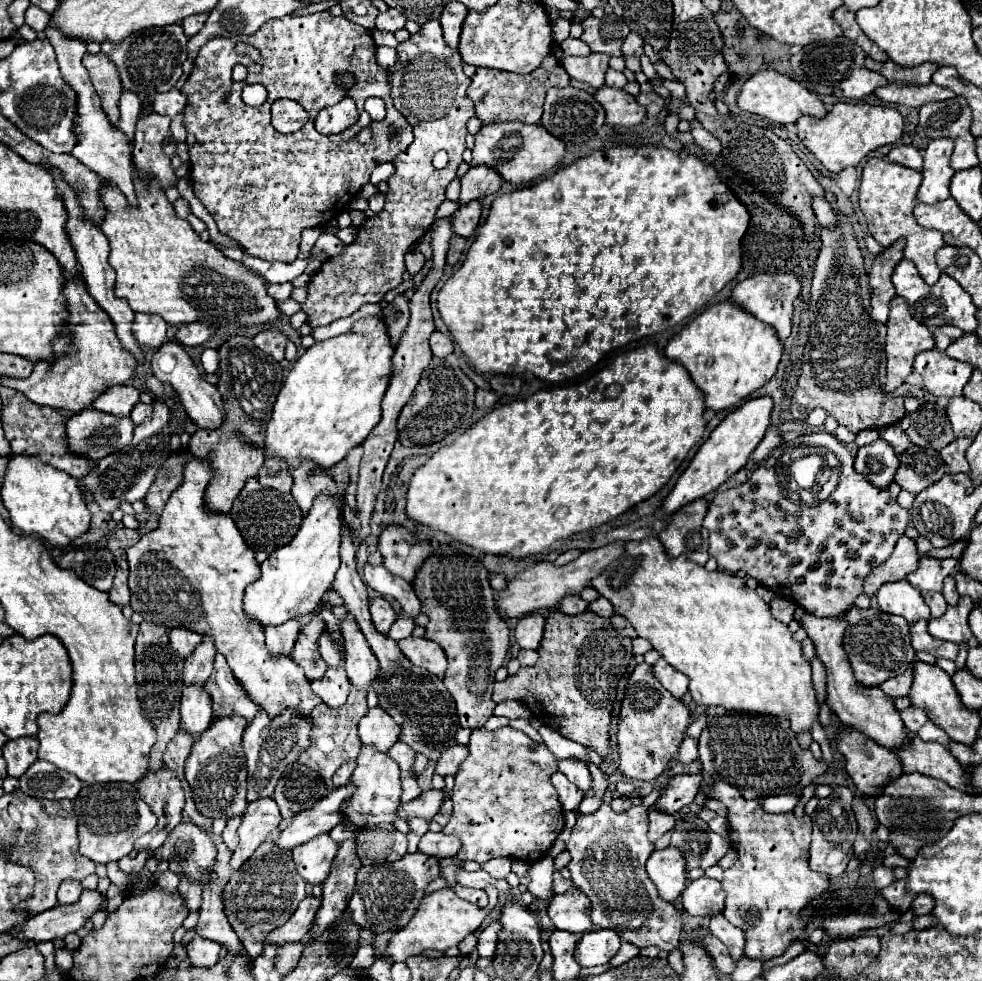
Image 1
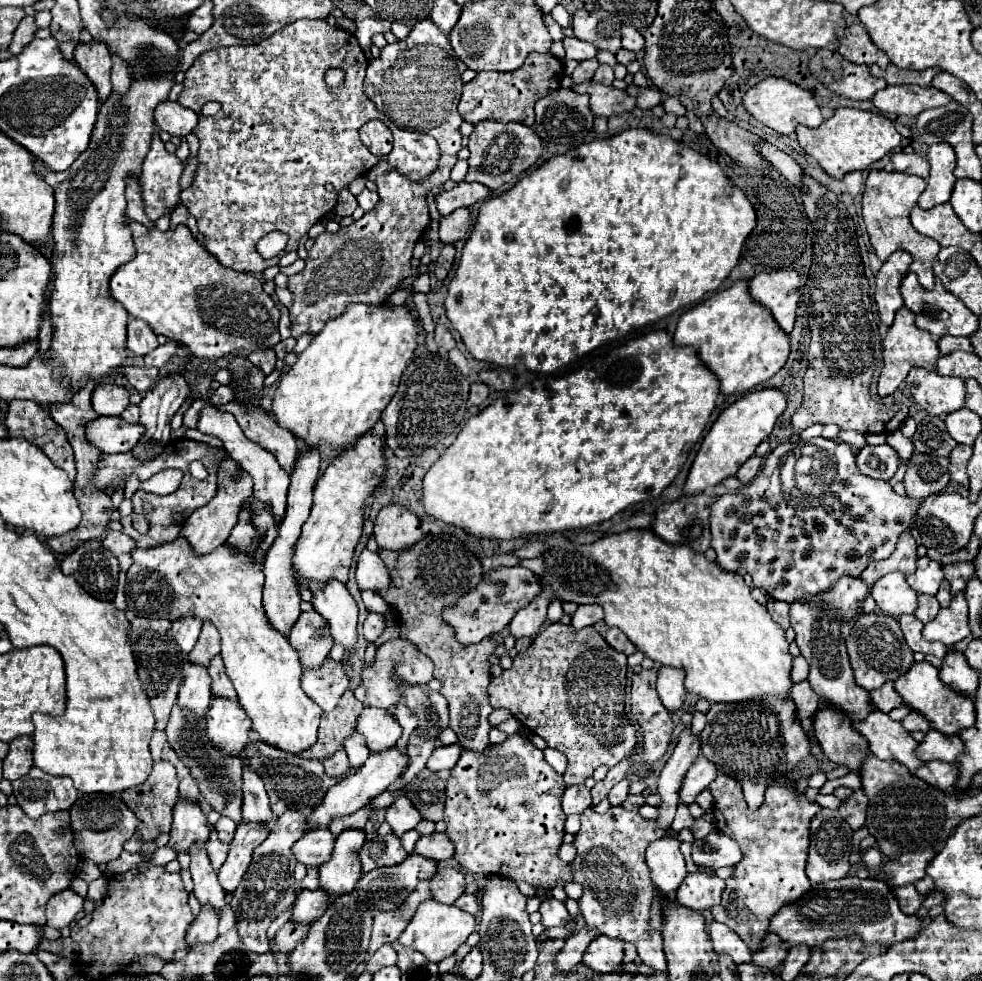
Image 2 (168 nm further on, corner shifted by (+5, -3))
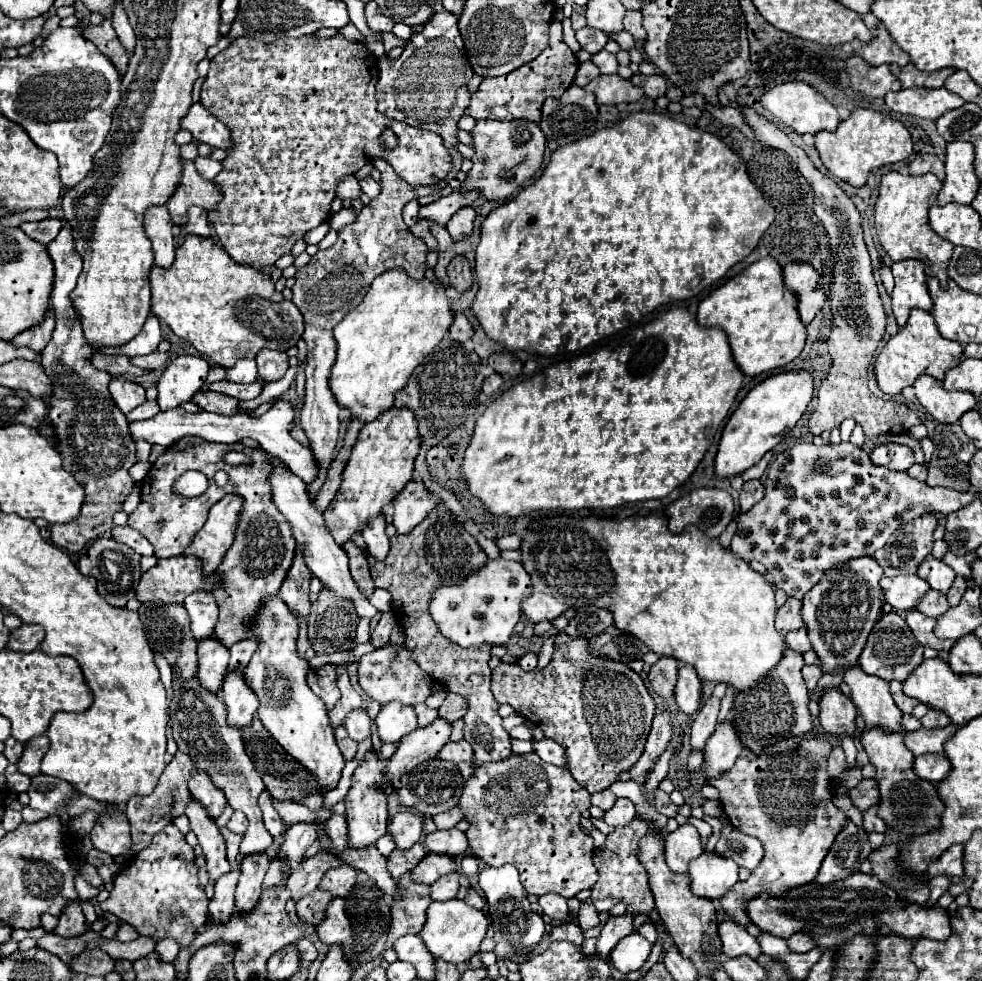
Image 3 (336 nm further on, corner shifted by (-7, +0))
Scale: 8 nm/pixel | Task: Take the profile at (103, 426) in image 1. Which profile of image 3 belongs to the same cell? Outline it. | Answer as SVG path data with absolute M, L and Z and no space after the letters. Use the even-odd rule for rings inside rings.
M275 402L273 408L259 416L259 418L249 418L245 414L235 414L235 416L221 416L221 414L213 414L213 412L197 412L197 414L189 414L183 408L175 408L175 410L167 410L161 414L155 414L149 420L141 420L141 422L129 422L129 430L131 430L131 438L137 440L147 440L149 444L161 444L161 446L171 446L173 442L177 442L183 436L201 436L203 440L209 442L225 442L225 444L233 444L239 442L241 438L253 438L259 442L259 446L263 450L267 450L269 454L281 458L287 468L297 474L303 482L313 482L317 476L317 464L315 458L311 456L311 450L301 446L297 440L293 440L289 436L289 426L293 422L293 408L289 402Z

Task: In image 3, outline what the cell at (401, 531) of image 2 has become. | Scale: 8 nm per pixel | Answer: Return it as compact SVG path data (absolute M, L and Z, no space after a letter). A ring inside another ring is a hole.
M411 480L393 500L393 524L399 534L411 532L433 510L433 502L427 496L423 482Z

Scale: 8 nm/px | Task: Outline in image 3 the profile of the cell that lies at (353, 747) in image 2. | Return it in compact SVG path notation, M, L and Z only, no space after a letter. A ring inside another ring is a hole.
M363 710L351 712L351 714L345 718L345 730L349 732L349 736L351 736L355 742L363 742L363 740L369 738L369 734L371 734L369 716L367 716Z

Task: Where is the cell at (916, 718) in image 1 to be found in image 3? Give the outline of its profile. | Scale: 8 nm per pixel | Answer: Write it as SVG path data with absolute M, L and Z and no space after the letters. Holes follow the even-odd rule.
M929 710L929 712L921 718L921 722L923 722L923 726L925 726L925 728L943 728L943 726L947 726L951 720L949 720L943 712Z

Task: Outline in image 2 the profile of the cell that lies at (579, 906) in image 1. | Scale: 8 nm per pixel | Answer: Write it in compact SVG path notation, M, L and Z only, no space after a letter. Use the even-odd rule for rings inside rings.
M557 899L541 901L539 913L541 913L541 923L545 927L565 927L571 921L565 905L561 901L557 901Z

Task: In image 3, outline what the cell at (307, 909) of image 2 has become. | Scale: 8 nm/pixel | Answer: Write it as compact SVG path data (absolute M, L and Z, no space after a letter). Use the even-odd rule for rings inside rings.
M339 866L339 868L331 868L319 882L321 890L331 892L331 896L343 896L349 892L349 888L355 884L357 878L357 870L353 866Z

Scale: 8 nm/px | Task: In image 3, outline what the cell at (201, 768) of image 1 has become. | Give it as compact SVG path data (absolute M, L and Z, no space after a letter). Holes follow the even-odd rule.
M229 672L223 682L223 702L227 706L227 724L235 728L247 728L253 722L253 714L257 712L259 700L247 688L243 674Z

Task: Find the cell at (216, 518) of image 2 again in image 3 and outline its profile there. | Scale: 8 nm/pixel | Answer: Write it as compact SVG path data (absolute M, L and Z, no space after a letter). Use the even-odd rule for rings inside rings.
M229 494L211 506L209 518L203 528L195 534L193 542L187 546L185 554L197 556L203 562L203 572L211 574L221 564L225 552L235 540L235 526L239 522L239 510L243 508L243 498L239 494Z

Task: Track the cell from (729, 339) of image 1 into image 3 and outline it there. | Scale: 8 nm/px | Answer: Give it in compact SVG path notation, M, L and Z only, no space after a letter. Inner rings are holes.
M773 258L751 264L701 300L697 322L705 328L721 328L727 334L739 370L751 378L783 368L795 360L807 340L805 326L799 320L795 294L783 286L781 266Z

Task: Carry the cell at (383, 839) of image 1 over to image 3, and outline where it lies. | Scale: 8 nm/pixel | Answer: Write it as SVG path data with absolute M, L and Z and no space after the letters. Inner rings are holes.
M415 844L415 846L411 846L409 850L399 850L399 848L395 848L389 856L387 856L387 868L389 868L389 872L391 872L391 876L395 878L395 880L399 880L403 874L407 874L407 872L411 872L419 862L421 862L421 858L425 856L427 852L425 852L425 848L423 848L423 844Z

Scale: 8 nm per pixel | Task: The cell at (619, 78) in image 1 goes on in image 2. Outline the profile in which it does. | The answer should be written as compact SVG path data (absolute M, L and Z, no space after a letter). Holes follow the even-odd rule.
M599 65L599 69L595 71L593 79L595 79L597 83L611 85L611 83L613 83L613 79L615 79L615 75L613 75L613 67L609 67L609 65Z

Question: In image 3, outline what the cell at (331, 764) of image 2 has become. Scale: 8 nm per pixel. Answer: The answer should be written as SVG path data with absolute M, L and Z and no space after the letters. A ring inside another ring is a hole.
M343 728L335 730L335 738L337 738L337 744L339 744L345 760L353 760L353 756L357 754L357 742L351 740L349 734L347 734Z

